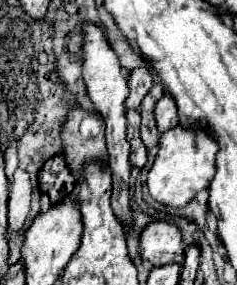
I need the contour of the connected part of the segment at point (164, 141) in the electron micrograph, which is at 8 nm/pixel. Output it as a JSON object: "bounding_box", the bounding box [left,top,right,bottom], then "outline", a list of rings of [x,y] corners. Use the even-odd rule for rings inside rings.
{"bounding_box":[147,91,219,207],"outline":[[[167,91],[163,93],[163,97],[155,105],[155,119],[157,119],[159,131],[161,131],[161,139],[159,139],[157,157],[155,157],[153,167],[147,175],[149,193],[155,201],[161,201],[169,207],[183,207],[201,189],[209,187],[209,183],[215,175],[215,153],[219,147],[217,147],[215,139],[205,129],[177,125],[179,123],[177,105],[175,105],[171,93],[167,93]]]}

